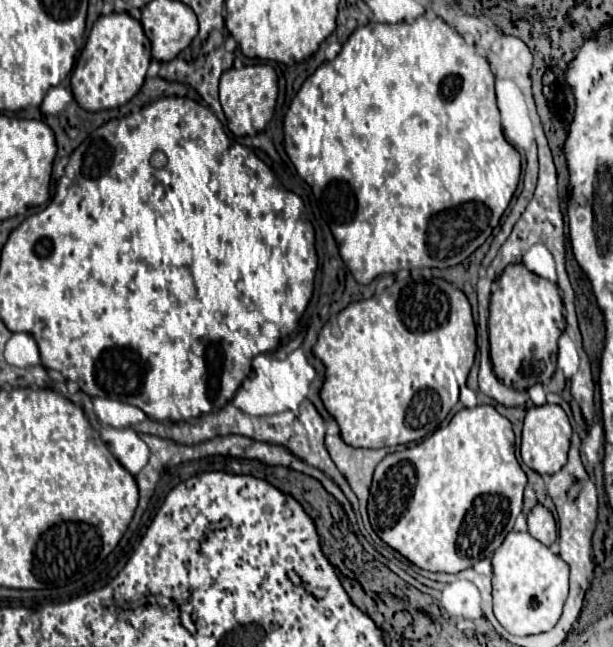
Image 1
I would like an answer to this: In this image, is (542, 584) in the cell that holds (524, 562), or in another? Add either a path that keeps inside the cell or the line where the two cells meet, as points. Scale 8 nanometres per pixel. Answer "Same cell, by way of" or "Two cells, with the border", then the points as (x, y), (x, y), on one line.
Same cell, by way of (529, 577)

